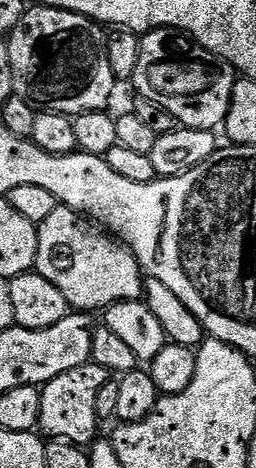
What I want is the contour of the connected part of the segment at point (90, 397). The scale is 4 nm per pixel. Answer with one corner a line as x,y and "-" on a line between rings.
90,363
83,367
75,367
75,371
63,371
63,375
55,375
55,379
40,386
40,432
49,439
60,439
82,447
92,446
99,437
95,398
99,396
99,391
110,379
111,375
108,371

